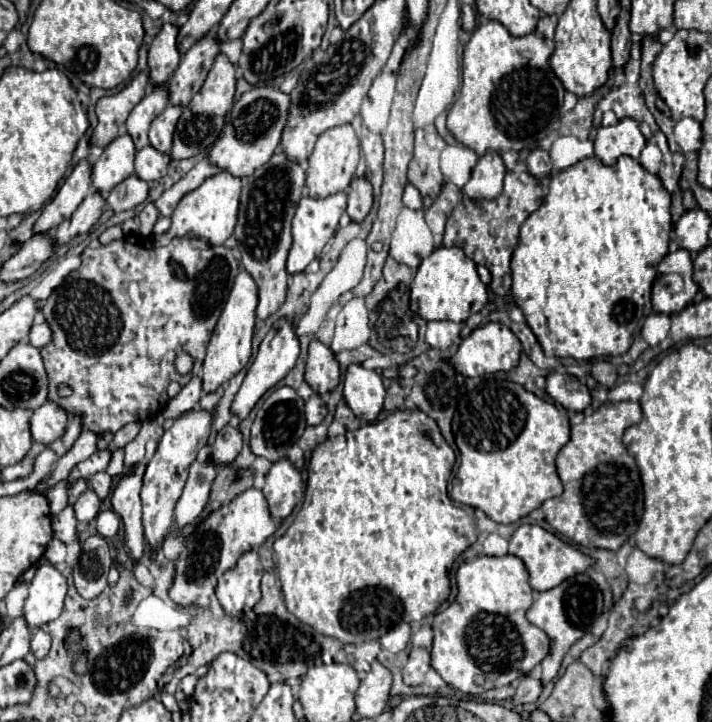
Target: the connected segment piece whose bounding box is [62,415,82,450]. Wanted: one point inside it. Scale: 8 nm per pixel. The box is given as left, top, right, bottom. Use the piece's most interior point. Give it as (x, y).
(73, 430)

